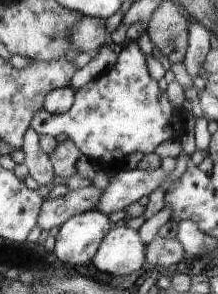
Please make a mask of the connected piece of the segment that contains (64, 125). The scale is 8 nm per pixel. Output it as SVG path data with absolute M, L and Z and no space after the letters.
M130 41L118 53L116 63L106 73L75 92L74 104L67 113L39 111L31 123L31 129L40 136L68 136L84 156L105 170L121 168L132 153L154 153L162 141L174 140L178 129L184 135L183 128L183 113L172 107L168 95L160 95L160 87L148 70L146 55L137 41Z

